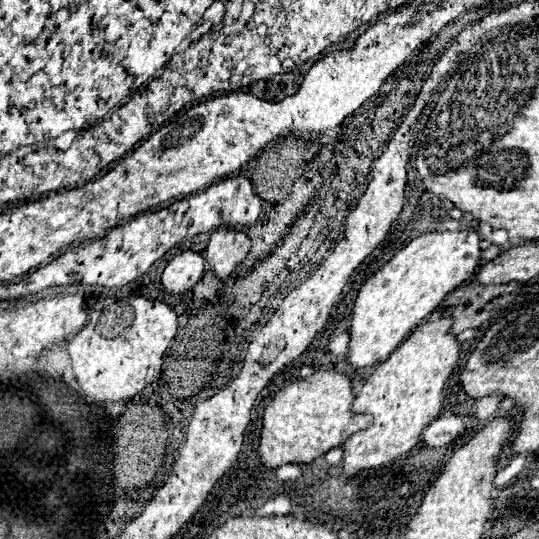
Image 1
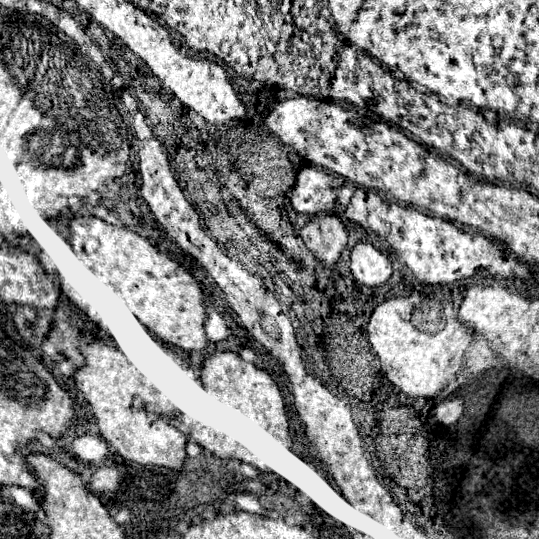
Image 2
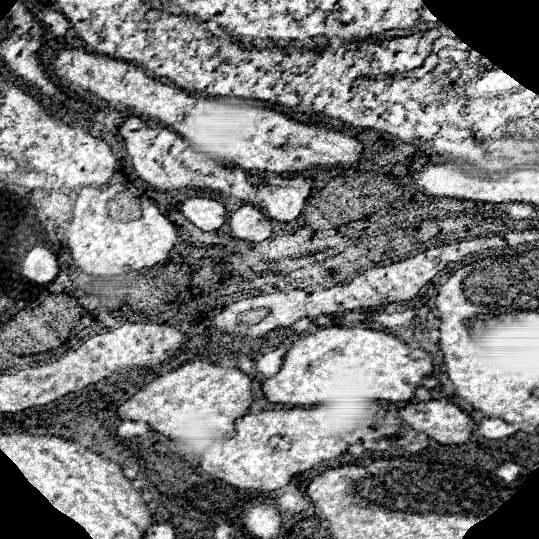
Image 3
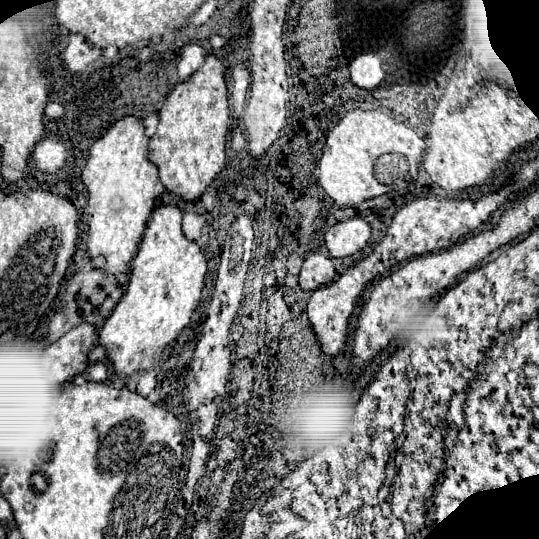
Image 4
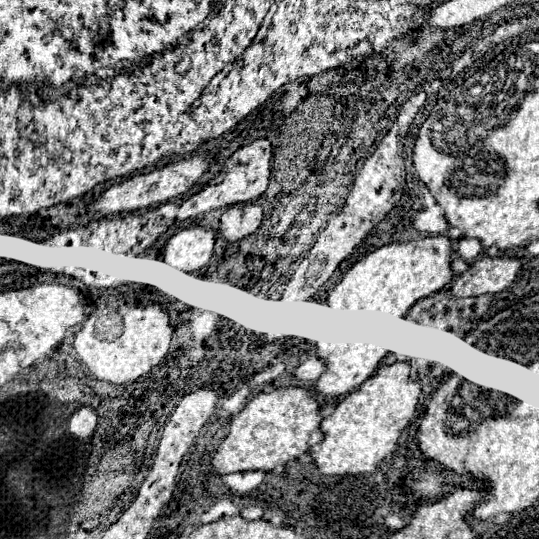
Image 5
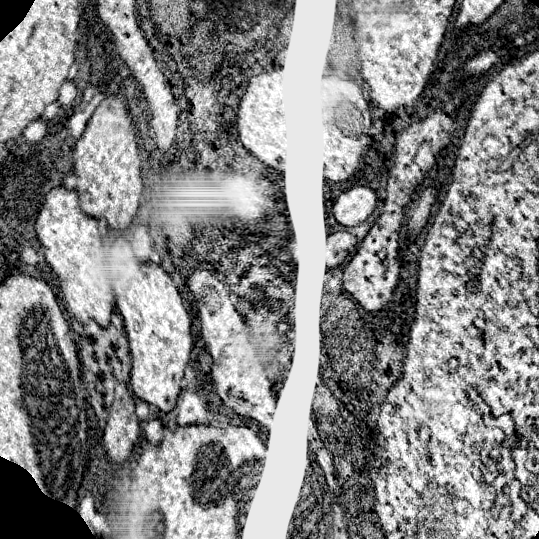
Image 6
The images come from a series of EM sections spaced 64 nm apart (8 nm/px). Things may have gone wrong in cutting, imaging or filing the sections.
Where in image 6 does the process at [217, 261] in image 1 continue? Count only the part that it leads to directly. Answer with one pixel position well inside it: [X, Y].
[338, 249]

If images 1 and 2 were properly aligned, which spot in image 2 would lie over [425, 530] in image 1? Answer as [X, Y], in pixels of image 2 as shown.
[99, 538]

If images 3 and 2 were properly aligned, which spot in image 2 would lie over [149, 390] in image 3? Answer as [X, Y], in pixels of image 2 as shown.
[290, 429]

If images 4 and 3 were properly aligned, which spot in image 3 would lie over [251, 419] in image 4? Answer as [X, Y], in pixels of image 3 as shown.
[406, 220]

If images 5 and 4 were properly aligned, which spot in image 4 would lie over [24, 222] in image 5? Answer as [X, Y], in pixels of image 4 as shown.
[528, 223]

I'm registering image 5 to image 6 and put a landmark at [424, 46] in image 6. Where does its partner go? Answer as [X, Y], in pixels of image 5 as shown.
[2, 301]

